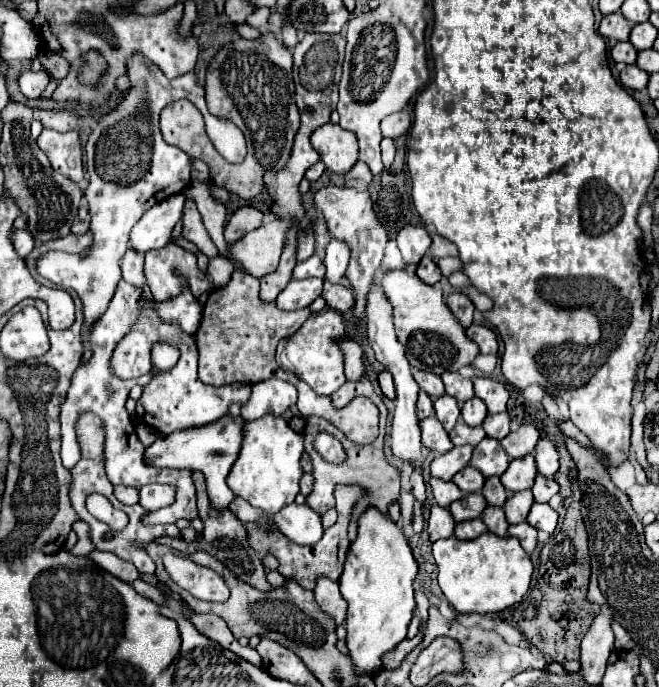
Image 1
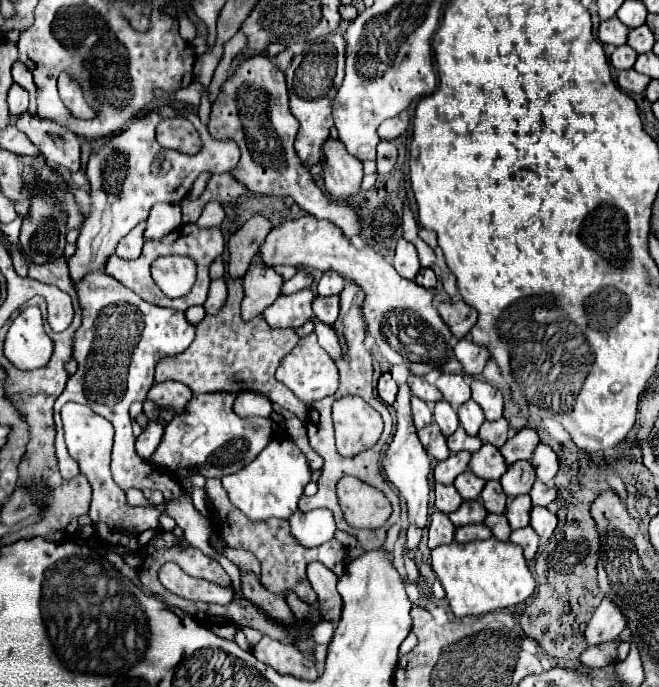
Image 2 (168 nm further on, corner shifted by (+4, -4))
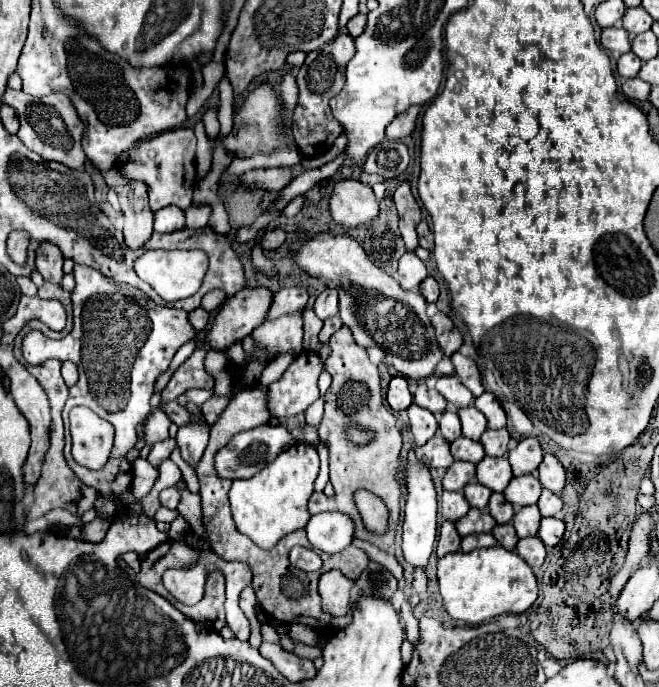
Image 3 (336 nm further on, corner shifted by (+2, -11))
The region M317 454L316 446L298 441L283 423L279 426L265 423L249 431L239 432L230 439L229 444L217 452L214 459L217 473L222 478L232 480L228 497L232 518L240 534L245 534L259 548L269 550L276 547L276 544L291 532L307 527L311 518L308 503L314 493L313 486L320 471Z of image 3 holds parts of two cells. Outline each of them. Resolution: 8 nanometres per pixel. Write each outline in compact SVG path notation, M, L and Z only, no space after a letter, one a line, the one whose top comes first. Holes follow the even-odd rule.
M269 423L259 425L249 431L239 432L230 439L229 444L221 448L215 455L215 468L219 476L229 480L248 479L256 476L263 468L273 463L281 452L296 445L298 440L291 435L291 431L283 423L271 426Z
M298 441L256 476L232 481L228 497L232 518L240 534L245 534L259 548L269 550L291 532L307 527L311 518L308 503L320 471L317 454L316 446Z

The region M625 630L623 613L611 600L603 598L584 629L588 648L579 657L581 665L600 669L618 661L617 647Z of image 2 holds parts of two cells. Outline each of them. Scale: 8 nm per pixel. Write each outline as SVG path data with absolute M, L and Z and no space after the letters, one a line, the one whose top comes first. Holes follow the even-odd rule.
M603 598L584 629L584 640L588 647L595 647L621 637L625 630L623 613L620 613L620 609L611 600Z
M621 637L610 641L610 643L602 643L595 647L588 647L579 657L581 665L589 668L604 668L618 661L617 647L621 641Z

